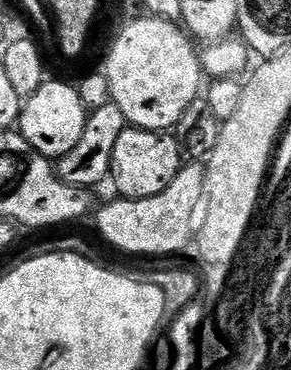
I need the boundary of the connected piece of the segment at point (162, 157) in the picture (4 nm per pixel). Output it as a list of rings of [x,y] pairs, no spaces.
[[[126,126],[115,142],[109,174],[117,186],[116,194],[123,199],[155,197],[175,181],[183,166],[181,147],[176,134],[169,131],[148,131],[142,127]]]

